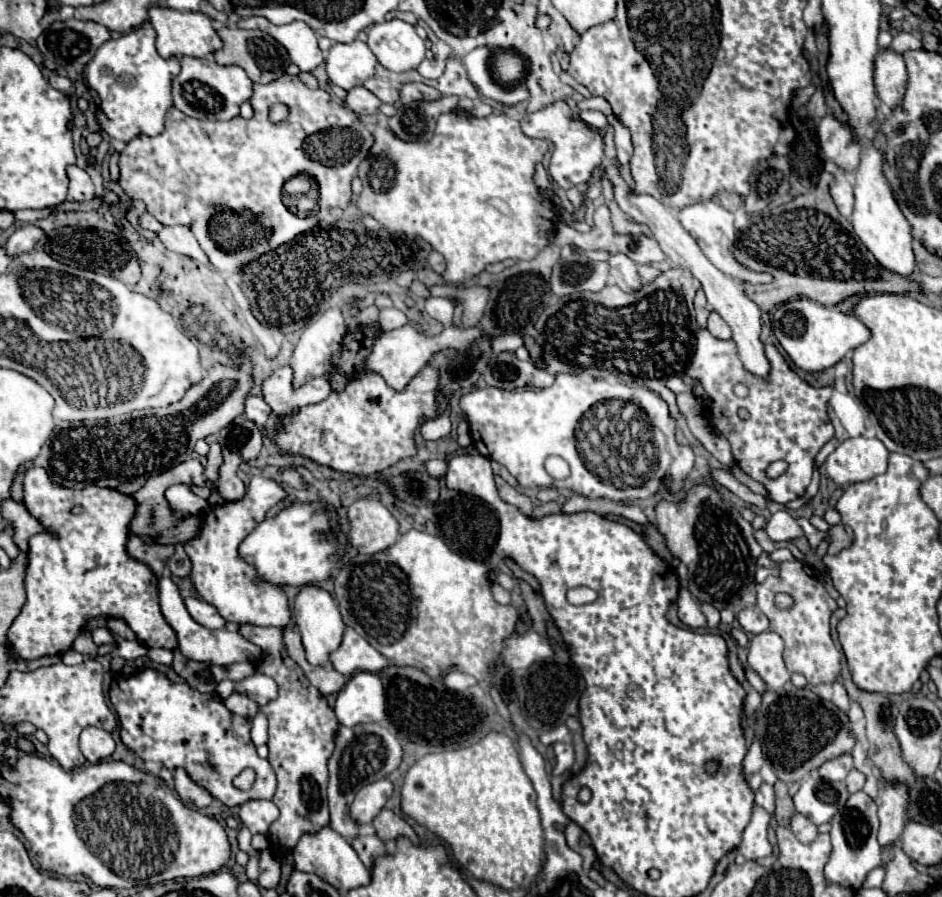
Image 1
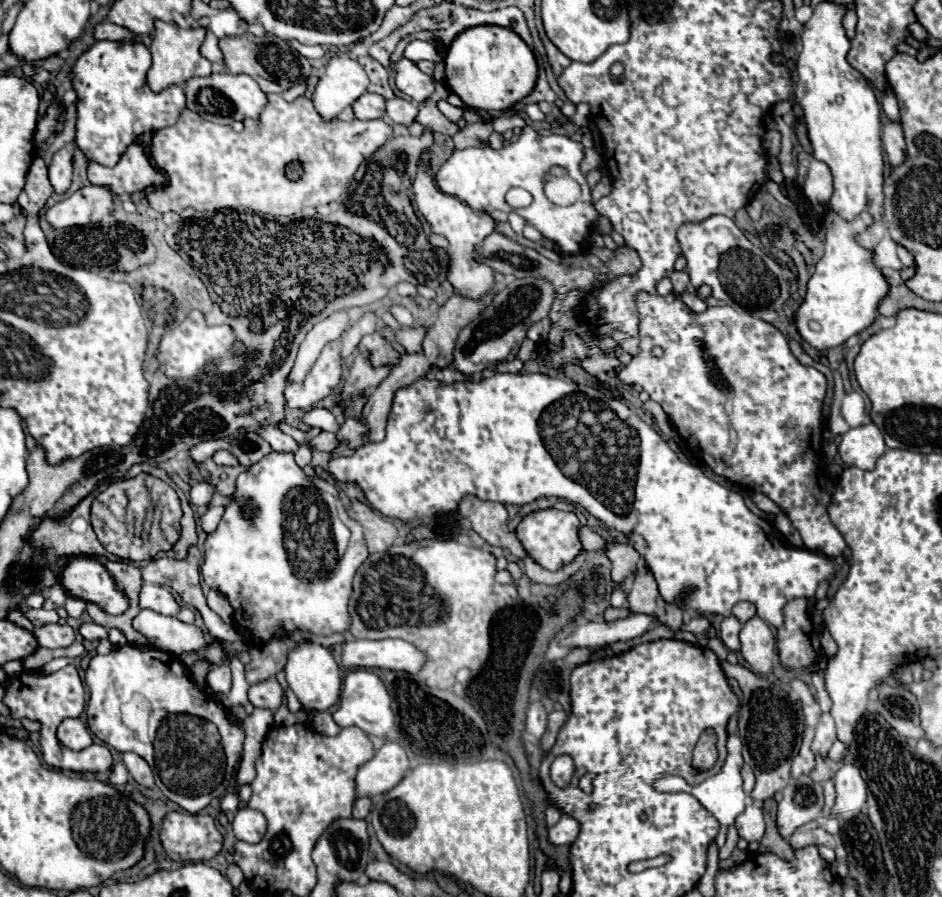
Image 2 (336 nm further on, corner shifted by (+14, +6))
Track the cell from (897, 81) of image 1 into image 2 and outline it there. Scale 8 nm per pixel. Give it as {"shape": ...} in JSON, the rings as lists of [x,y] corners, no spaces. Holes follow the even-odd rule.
{"shape":[[[888,121],[886,125],[882,125],[882,143],[884,143],[884,151],[888,153],[890,165],[900,165],[906,157],[906,145],[898,121]]]}

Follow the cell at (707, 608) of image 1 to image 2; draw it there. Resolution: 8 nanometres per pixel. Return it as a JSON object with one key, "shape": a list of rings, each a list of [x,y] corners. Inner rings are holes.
{"shape":[[[702,615],[690,619],[688,623],[682,625],[682,631],[690,631],[690,633],[694,633],[694,635],[702,635],[702,633],[706,633],[708,629],[710,629],[710,621],[708,621],[706,617],[702,617]]]}

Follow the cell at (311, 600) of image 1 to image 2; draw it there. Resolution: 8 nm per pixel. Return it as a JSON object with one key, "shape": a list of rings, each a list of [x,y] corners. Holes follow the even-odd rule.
{"shape":[[[312,641],[298,643],[288,653],[288,663],[284,667],[284,673],[286,673],[286,681],[288,681],[290,689],[296,693],[302,707],[308,711],[326,711],[340,697],[342,681],[340,681],[338,663],[336,663],[332,651],[320,643],[312,643]]]}

